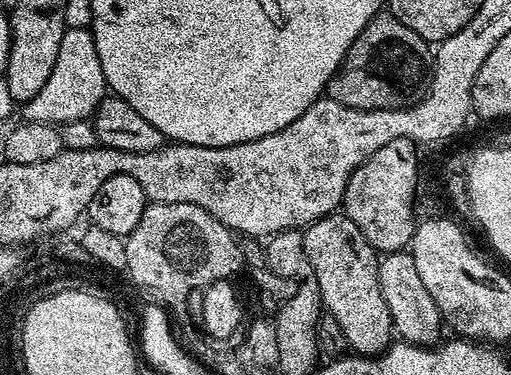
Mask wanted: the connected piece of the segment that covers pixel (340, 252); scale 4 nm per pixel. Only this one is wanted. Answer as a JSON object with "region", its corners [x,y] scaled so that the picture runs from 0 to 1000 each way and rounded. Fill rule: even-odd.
{"region":[[[673,568],[634,573],[595,608],[601,693],[616,723],[634,827],[658,851],[681,923],[703,947],[744,947],[765,912],[769,859],[742,771],[740,672]]]}

